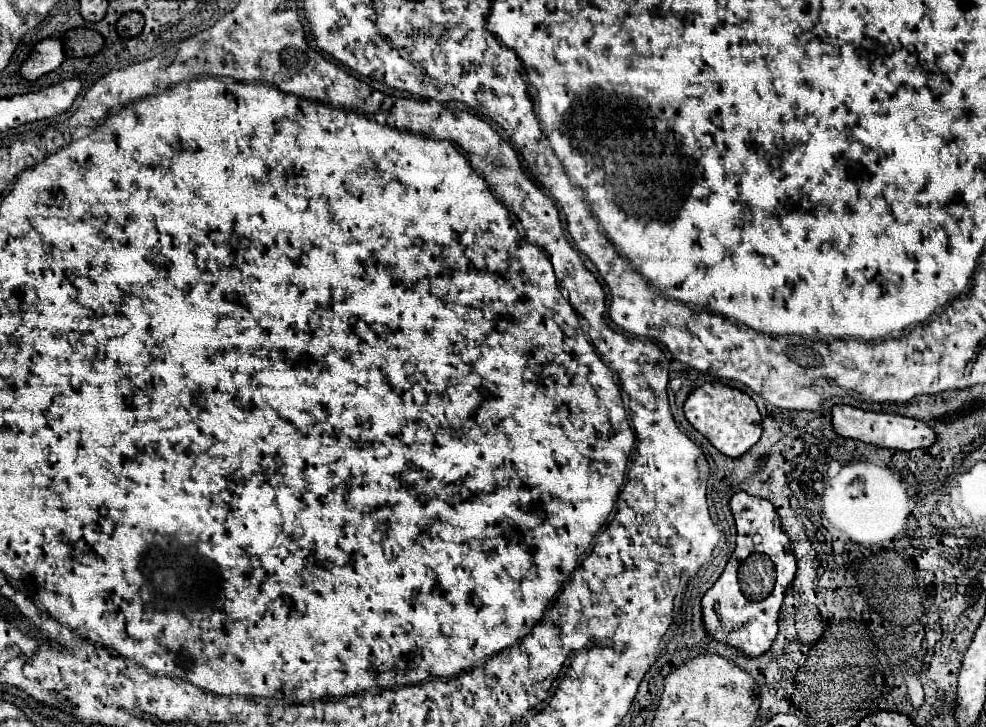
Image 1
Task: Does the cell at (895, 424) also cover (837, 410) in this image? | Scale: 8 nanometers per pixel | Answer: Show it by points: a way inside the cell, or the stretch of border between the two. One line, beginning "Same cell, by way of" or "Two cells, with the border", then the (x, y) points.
Same cell, by way of (871, 436), (839, 416)

